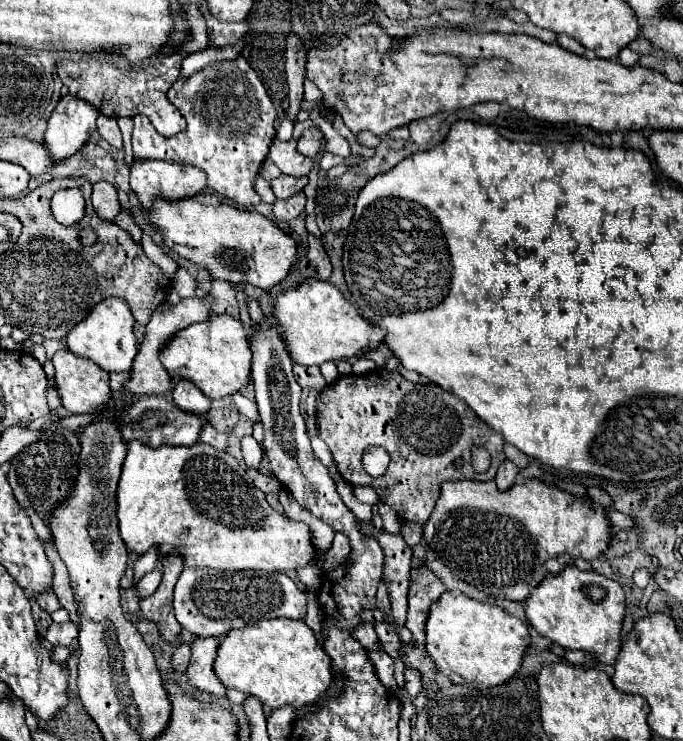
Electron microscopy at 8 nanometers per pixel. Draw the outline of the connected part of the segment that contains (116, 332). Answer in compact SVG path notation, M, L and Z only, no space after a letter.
M103 299L91 309L87 319L77 323L67 333L67 349L73 351L75 355L91 359L109 373L131 371L131 363L137 355L137 339L133 333L133 325L135 317L131 315L131 309L127 307L125 299Z

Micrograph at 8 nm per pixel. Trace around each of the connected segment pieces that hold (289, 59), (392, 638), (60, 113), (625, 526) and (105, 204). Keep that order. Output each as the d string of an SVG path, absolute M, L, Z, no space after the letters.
M289 35L285 47L285 73L287 73L287 87L289 87L289 109L287 119L291 123L297 121L297 113L303 101L303 81L305 81L305 47L297 35Z
M375 623L375 633L379 635L385 651L387 651L391 657L401 659L401 655L399 655L401 639L399 639L399 635L395 633L395 629L393 629L391 625L387 625L387 623Z
M65 95L49 117L49 127L45 131L45 145L51 157L61 163L65 157L75 155L97 129L97 117L99 111L95 111L91 103Z
M609 509L609 519L611 519L611 523L619 529L619 531L629 531L631 527L633 527L633 519L631 517L627 517L625 513L619 513L619 511L615 511L615 509Z
M107 181L95 183L91 199L93 199L95 213L97 213L101 219L113 221L113 219L117 217L117 213L121 211L119 199L117 199L117 189L115 189L111 183L107 183Z

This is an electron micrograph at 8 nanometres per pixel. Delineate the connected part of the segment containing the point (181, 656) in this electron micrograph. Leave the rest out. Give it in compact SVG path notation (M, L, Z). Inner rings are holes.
M181 643L181 645L177 645L175 647L175 653L173 653L173 669L175 671L185 671L187 669L187 663L189 663L189 659L191 659L191 647L189 647L189 643Z

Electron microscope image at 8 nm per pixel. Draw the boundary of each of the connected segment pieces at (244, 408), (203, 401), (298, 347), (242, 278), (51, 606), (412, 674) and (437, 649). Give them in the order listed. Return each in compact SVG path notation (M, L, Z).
M235 393L231 399L235 401L235 405L237 405L241 415L245 415L251 423L259 423L259 411L257 411L257 403L255 401L245 399L241 393Z
M179 379L177 385L173 387L171 395L173 395L173 403L177 407L181 407L183 411L197 413L197 415L205 415L209 411L211 401L205 395L201 395L201 391L193 383Z
M307 279L297 289L279 293L273 315L291 359L301 365L321 365L325 361L363 357L367 351L377 349L385 335L381 327L365 321L337 287L319 279Z
M195 195L183 201L155 201L151 211L145 211L147 219L155 223L157 231L163 235L165 245L179 253L181 257L205 267L215 279L223 279L229 283L251 283L261 289L271 289L281 283L291 269L297 265L297 241L277 227L275 221L269 221L265 215L257 211L243 211L229 203L219 201L215 195Z
M49 591L49 593L43 593L43 595L37 595L37 599L35 599L37 603L39 603L39 607L41 609L45 609L47 613L53 613L53 611L57 611L61 605L59 605L59 599L57 599L57 595L53 593L53 591Z
M405 669L405 691L411 695L411 697L417 697L421 693L421 677L415 669Z
M445 591L441 599L431 607L429 619L427 619L427 653L439 667L443 675L447 675L453 683L465 685L465 687L475 687L475 689L487 689L501 685L509 681L519 669L521 669L521 659L525 655L525 649L529 647L531 635L529 627L519 621L517 617L509 615L497 605L491 603L481 603L471 597L467 597L461 591Z

